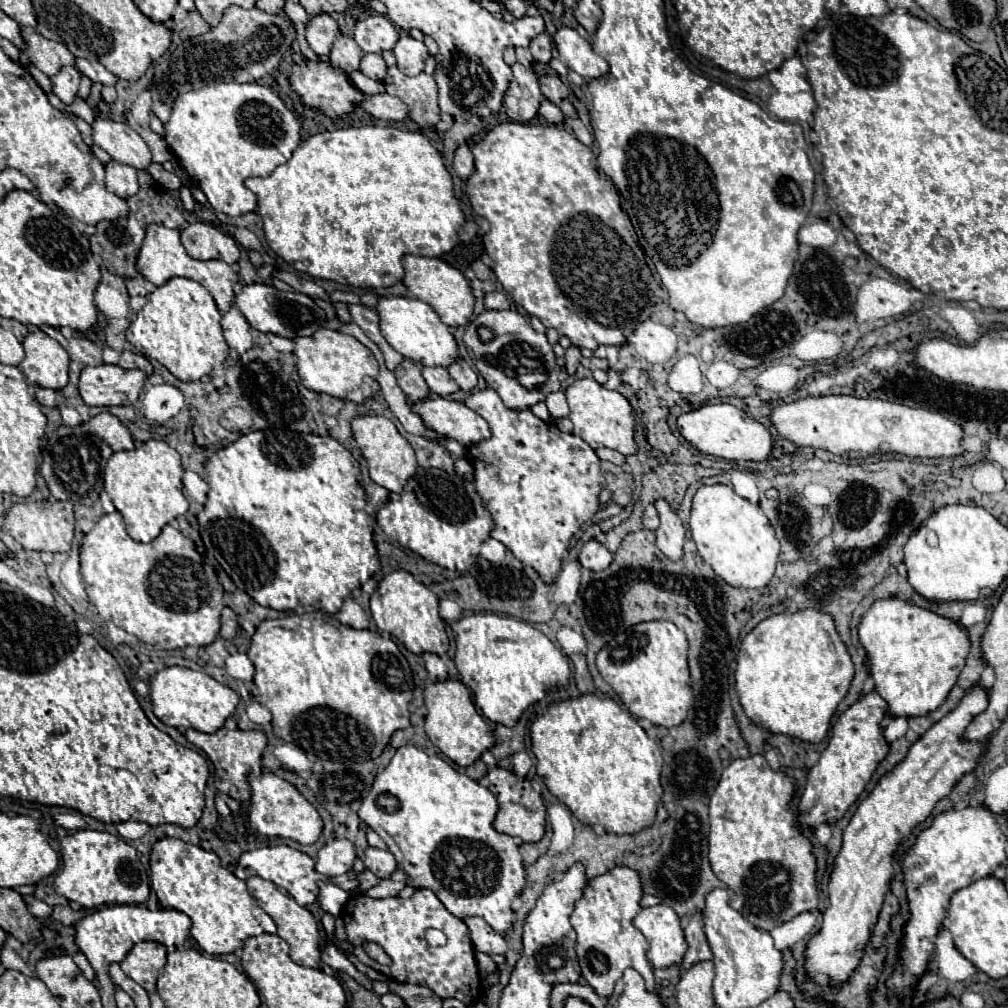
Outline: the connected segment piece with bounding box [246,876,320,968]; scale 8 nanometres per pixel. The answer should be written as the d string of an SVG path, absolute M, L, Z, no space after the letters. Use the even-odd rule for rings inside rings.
M252 876L246 880L246 886L248 886L248 892L250 896L258 902L258 906L272 916L272 920L276 922L278 926L278 936L282 940L288 942L290 946L290 958L300 964L300 966L310 966L310 968L318 968L320 964L320 932L318 932L318 924L312 916L312 912L300 904L296 904L296 900L288 894L284 894L274 882L270 880L264 880L264 878L258 878L258 876Z

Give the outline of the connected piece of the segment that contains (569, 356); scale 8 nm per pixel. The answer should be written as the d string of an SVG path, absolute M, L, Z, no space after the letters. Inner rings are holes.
M572 346L572 348L566 350L566 356L564 358L566 358L566 372L568 374L574 374L576 368L578 368L578 364L580 364L580 360L582 360L580 350L576 346Z

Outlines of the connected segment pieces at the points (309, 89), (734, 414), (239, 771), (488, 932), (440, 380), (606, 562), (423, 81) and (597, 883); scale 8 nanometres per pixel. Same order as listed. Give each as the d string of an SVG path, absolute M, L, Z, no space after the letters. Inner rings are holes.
M304 60L302 64L292 64L288 80L290 80L290 88L302 98L302 102L308 108L316 108L318 112L326 114L332 120L346 118L366 98L366 94L362 94L352 84L350 76L344 70L332 66L332 62L326 60Z
M706 404L686 414L680 414L676 420L678 432L702 454L718 456L726 460L766 460L772 452L772 436L770 432L756 422L754 418L746 416L740 408L732 404Z
M190 728L186 732L186 738L190 744L194 744L196 748L204 750L206 756L212 760L214 764L214 788L222 794L228 794L230 798L242 802L242 800L248 800L250 798L250 790L248 790L248 772L254 772L254 774L260 774L262 772L262 752L266 748L266 736L264 732L260 730L226 730L226 728L220 728L218 732L214 734L204 734L204 732L198 732L194 728Z
M468 918L468 928L472 934L472 944L476 952L484 954L506 954L508 944L502 934L496 934L482 918Z
M422 368L422 376L430 388L430 392L438 394L438 396L448 396L448 394L454 394L458 392L460 388L456 386L456 382L452 382L450 374L446 368Z
M588 540L582 546L582 552L578 556L580 564L588 570L606 570L612 562L614 554L608 552L608 548L604 544L600 544L598 540Z
M396 66L388 68L388 76L384 80L386 92L398 96L404 104L410 106L410 118L426 128L436 126L440 122L440 108L438 108L438 86L434 76L422 72L414 78L402 74Z
M614 866L606 874L588 880L584 896L576 902L570 916L570 924L578 934L578 962L582 968L582 978L604 998L614 990L616 980L626 968L634 968L644 976L646 988L654 990L654 972L646 958L648 940L632 924L636 914L642 910L640 900L644 896L640 874L628 866Z

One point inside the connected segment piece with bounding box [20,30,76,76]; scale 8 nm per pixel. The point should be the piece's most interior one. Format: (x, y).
(49, 56)

